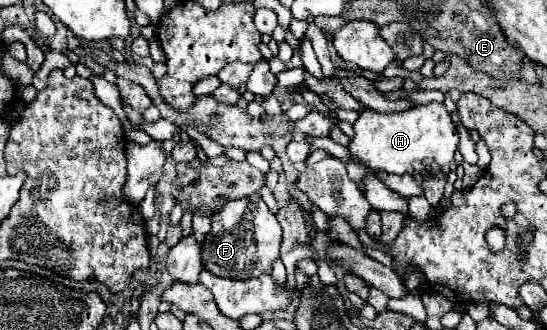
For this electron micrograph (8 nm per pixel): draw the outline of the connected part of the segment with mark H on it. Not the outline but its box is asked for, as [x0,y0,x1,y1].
[347,102,459,174]

